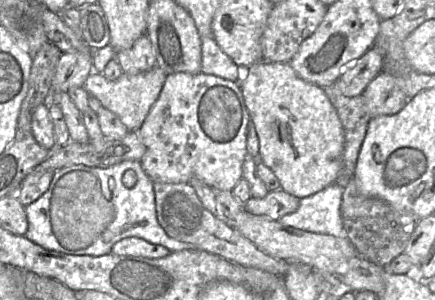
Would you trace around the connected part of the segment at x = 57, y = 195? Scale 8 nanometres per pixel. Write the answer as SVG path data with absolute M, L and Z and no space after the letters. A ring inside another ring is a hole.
M125 160L106 168L73 164L55 170L47 191L36 201L25 206L28 229L25 236L48 250L72 255L102 256L111 253L113 245L128 237L139 237L150 243L163 245L170 252L193 248L191 245L169 237L156 216L153 180L146 174L141 163ZM133 170L137 180L132 187L122 182L123 174Z

